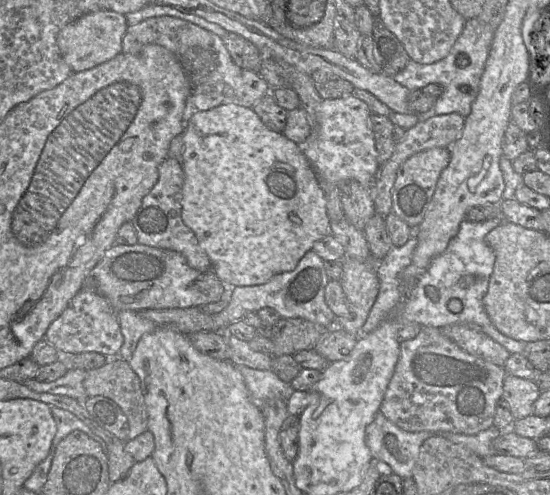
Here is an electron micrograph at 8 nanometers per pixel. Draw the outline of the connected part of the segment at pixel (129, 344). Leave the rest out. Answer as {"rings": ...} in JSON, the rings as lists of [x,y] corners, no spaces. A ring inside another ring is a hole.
{"rings":[[[132,310],[118,311],[116,312],[116,317],[123,336],[123,345],[118,356],[129,363],[139,340],[145,334],[154,331],[157,325]]]}

